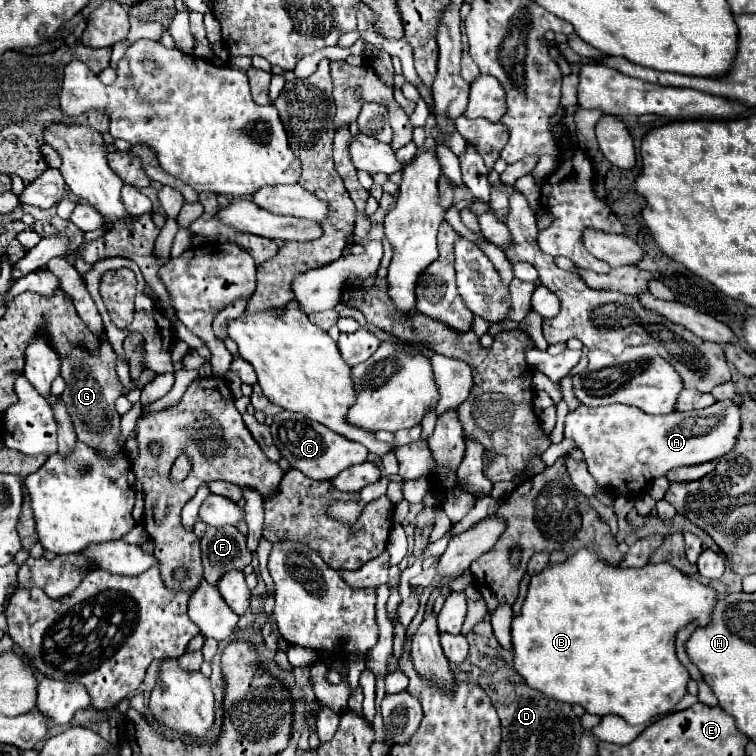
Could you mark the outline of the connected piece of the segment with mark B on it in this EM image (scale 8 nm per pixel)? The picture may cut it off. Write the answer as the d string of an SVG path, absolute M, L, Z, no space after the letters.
M582 548L578 550L574 556L570 556L568 560L560 562L560 564L546 564L546 568L532 576L530 584L528 584L528 594L526 600L522 604L522 610L518 616L514 616L512 620L512 654L514 654L514 670L526 680L526 684L532 690L542 692L544 696L558 700L558 702L566 702L566 704L580 704L586 712L590 714L598 714L598 716L606 716L606 714L616 714L622 716L628 724L644 724L650 718L656 718L660 714L668 714L684 696L686 692L686 682L688 682L688 672L686 668L678 662L676 652L674 652L674 636L678 632L678 628L682 628L686 622L690 622L692 618L702 626L708 622L710 618L710 610L714 608L716 602L716 592L704 584L700 584L694 576L686 576L680 570L676 570L670 564L646 564L642 568L622 568L622 566L612 566L608 562L604 562L594 550Z

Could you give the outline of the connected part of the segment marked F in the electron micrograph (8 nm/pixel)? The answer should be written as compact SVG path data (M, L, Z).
M208 526L202 544L204 580L216 584L226 570L242 570L252 562L252 552L246 548L246 536L236 526Z

